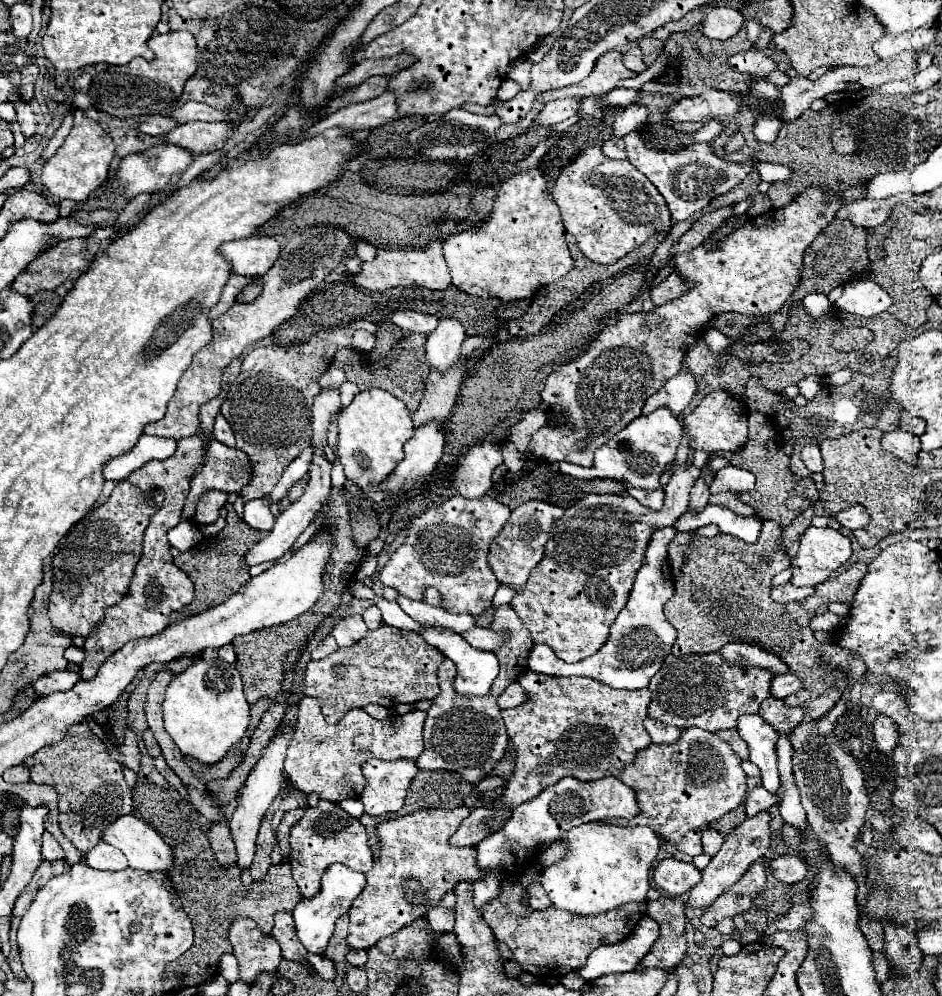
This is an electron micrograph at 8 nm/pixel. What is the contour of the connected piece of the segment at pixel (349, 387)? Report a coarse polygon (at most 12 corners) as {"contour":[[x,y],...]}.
{"contour":[[346,381],[340,386],[341,409],[345,409],[360,391]]}

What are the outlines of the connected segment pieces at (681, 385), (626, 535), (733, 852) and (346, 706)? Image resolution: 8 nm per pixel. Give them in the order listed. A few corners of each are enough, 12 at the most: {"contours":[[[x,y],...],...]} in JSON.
{"contours":[[[686,367],[646,401],[642,413],[666,405],[680,415],[696,393]],[[586,495],[552,525],[512,607],[562,661],[594,655],[652,533],[688,509]],[[770,813],[740,823],[690,889],[708,907],[768,855]],[[390,625],[310,661],[328,723],[432,699],[444,655]]]}

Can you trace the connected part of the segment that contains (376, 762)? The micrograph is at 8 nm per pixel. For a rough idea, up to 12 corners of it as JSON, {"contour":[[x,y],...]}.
{"contour":[[368,759],[364,813],[400,811],[418,767]]}

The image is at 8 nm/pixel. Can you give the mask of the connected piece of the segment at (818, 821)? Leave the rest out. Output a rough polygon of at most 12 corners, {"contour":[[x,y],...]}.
{"contour":[[848,707],[800,723],[794,781],[832,863],[862,873],[854,843],[868,793],[836,733]]}

